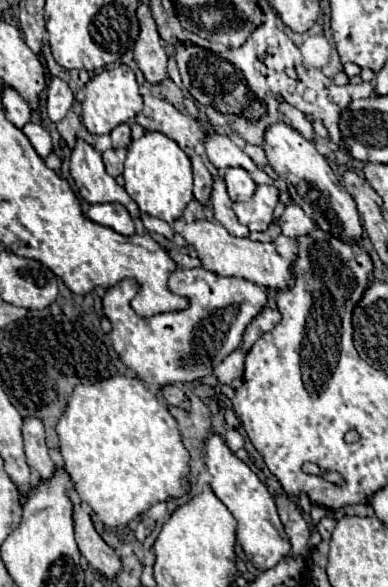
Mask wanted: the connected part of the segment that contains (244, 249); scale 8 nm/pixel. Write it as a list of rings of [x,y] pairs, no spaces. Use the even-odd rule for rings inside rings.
[[[178,219],[172,223],[172,227],[176,233],[182,233],[186,243],[198,251],[198,257],[208,271],[214,271],[224,277],[244,277],[252,283],[258,283],[260,287],[268,287],[274,291],[286,291],[294,285],[292,265],[298,257],[298,245],[284,235],[278,235],[272,243],[254,243],[250,239],[238,239],[230,235],[220,223],[212,221],[186,223],[184,219]]]

